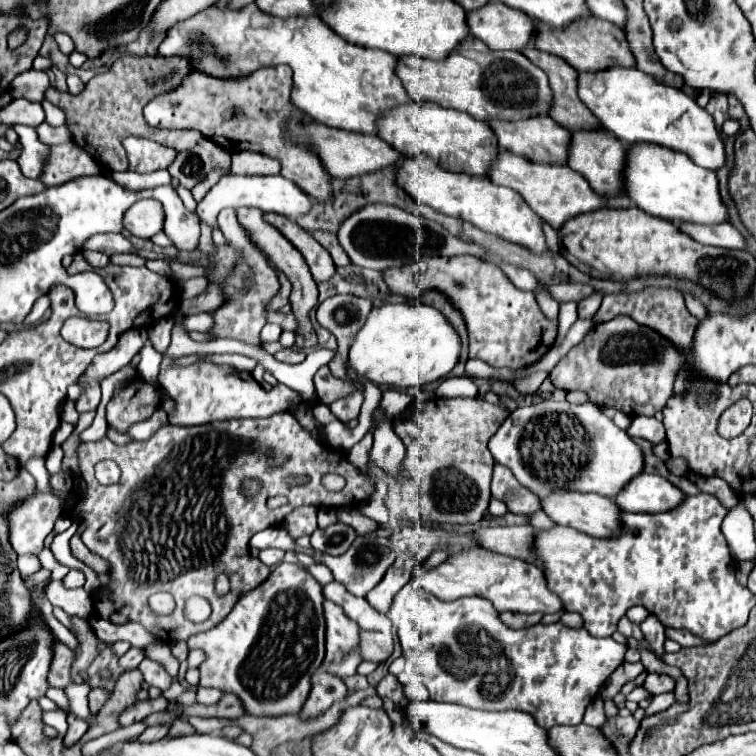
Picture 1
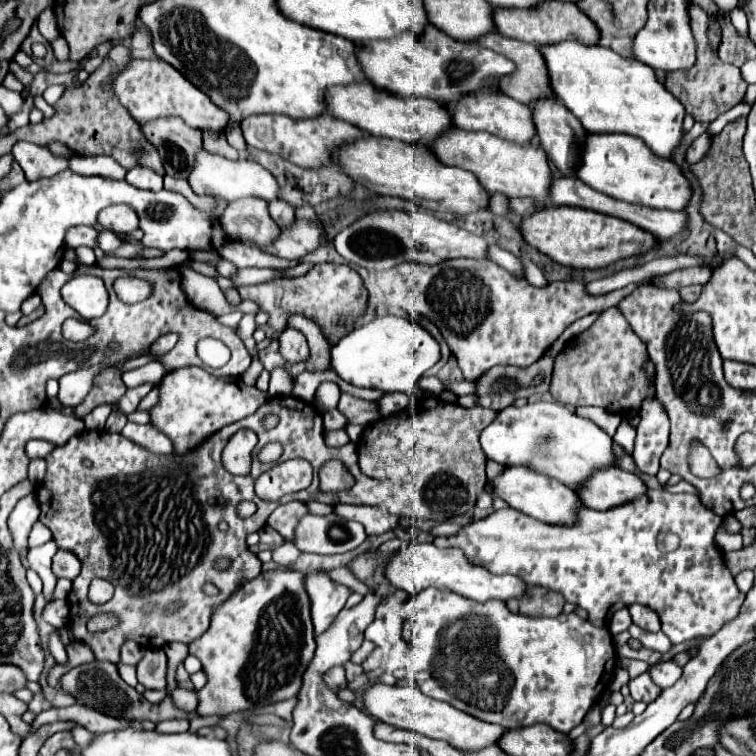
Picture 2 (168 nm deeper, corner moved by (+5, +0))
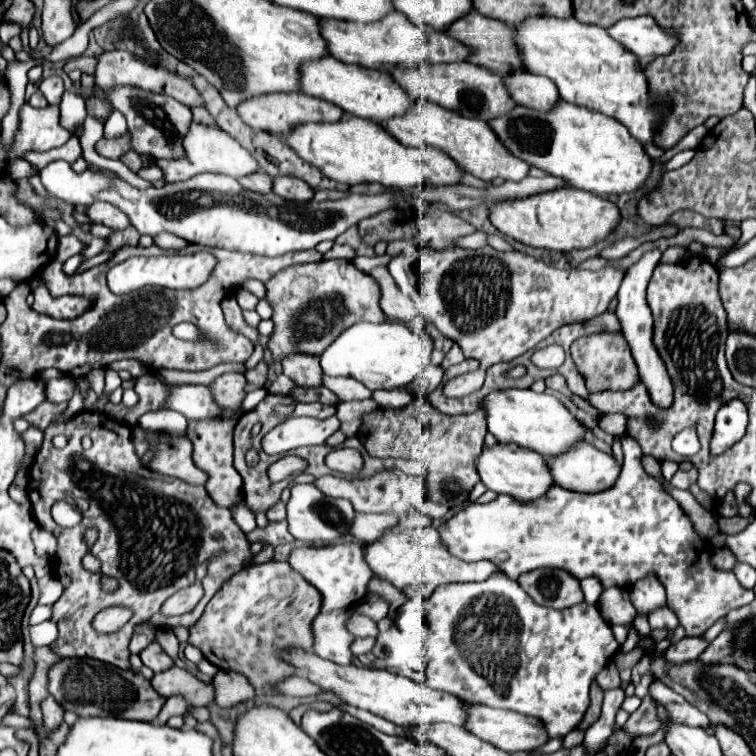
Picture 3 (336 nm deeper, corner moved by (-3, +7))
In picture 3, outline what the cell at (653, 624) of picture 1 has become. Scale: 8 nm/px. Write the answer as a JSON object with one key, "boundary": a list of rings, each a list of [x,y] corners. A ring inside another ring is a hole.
{"boundary":[[[645,576],[643,580],[637,580],[631,590],[631,602],[637,608],[637,612],[653,612],[661,606],[665,606],[665,588],[659,584],[657,576]]]}

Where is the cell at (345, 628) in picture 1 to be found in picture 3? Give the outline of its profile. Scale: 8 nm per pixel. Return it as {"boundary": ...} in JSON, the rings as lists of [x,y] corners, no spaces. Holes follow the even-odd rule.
{"boundary":[[[341,542],[341,544],[319,546],[319,548],[317,546],[299,546],[291,550],[287,562],[295,572],[299,572],[307,582],[311,582],[323,594],[321,612],[357,604],[367,594],[367,584],[373,576],[373,572],[369,570],[369,566],[363,560],[361,544],[355,544],[355,542]]]}

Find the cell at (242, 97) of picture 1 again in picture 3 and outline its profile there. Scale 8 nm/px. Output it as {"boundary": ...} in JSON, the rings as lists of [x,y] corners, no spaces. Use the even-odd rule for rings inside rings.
{"boundary":[[[111,50],[111,52],[103,52],[101,56],[97,56],[97,68],[95,68],[95,84],[101,88],[113,88],[115,84],[127,84],[127,86],[139,86],[143,90],[149,92],[157,92],[157,94],[167,94],[173,96],[175,100],[183,102],[185,106],[201,106],[203,98],[199,92],[195,92],[193,84],[189,80],[183,80],[181,76],[167,72],[163,68],[155,68],[143,60],[139,60],[137,56],[125,52],[125,50]]]}

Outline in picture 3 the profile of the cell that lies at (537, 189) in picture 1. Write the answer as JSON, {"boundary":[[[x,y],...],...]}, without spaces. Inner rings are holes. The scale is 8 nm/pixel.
{"boundary":[[[417,100],[411,106],[411,112],[407,112],[407,116],[395,116],[395,120],[387,120],[379,126],[385,128],[403,146],[415,146],[415,138],[417,138],[421,144],[439,148],[441,152],[451,156],[461,170],[465,170],[485,182],[489,182],[497,176],[501,176],[503,180],[521,180],[529,172],[527,162],[511,156],[507,152],[507,148],[497,140],[495,132],[483,120],[459,116],[457,112],[431,104],[429,100]]]}

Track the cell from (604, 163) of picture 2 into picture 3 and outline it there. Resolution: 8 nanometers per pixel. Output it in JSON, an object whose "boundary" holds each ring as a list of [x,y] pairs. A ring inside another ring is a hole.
{"boundary":[[[559,100],[551,112],[515,106],[507,116],[489,120],[487,124],[515,158],[549,176],[561,178],[571,188],[599,196],[623,194],[637,190],[651,172],[651,158],[623,124],[601,112],[567,104],[565,100]]]}

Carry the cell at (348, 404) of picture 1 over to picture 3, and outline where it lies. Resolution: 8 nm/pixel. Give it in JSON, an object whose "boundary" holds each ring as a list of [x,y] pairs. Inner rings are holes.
{"boundary":[[[331,416],[331,418],[325,418],[325,420],[317,420],[317,418],[287,418],[285,422],[277,424],[271,432],[267,432],[263,436],[263,450],[267,454],[283,454],[283,452],[295,450],[299,446],[317,446],[317,444],[323,444],[337,430],[339,430],[337,416]]]}

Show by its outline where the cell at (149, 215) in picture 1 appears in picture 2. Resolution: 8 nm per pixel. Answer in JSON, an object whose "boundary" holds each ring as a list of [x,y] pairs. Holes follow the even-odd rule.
{"boundary":[[[111,205],[99,213],[99,223],[113,233],[131,233],[139,229],[139,217],[135,209],[127,205]]]}

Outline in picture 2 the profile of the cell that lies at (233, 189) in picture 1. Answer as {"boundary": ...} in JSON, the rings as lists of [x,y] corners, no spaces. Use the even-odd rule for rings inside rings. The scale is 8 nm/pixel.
{"boundary":[[[205,149],[199,151],[199,155],[197,155],[195,169],[189,175],[189,185],[197,195],[221,197],[227,203],[231,203],[235,199],[243,199],[243,197],[257,197],[257,199],[265,199],[265,201],[279,199],[279,183],[275,183],[275,177],[265,167],[261,167],[259,163],[249,161],[249,159],[229,161],[225,157],[207,153]]]}

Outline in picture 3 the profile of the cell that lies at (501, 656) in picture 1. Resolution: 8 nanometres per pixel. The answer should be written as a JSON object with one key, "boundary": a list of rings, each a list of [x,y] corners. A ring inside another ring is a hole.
{"boundary":[[[503,572],[485,582],[439,586],[425,602],[429,648],[425,684],[467,702],[507,708],[543,722],[549,738],[569,734],[589,706],[589,686],[617,652],[609,624],[587,602],[565,610],[535,604]]]}

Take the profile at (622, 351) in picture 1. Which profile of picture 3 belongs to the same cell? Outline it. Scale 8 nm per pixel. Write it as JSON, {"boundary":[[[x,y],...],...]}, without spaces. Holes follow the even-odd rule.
{"boundary":[[[591,334],[583,336],[573,342],[571,356],[579,368],[579,372],[585,376],[585,384],[589,392],[601,392],[601,390],[629,390],[639,382],[639,372],[635,366],[635,360],[631,358],[631,350],[623,334]]]}

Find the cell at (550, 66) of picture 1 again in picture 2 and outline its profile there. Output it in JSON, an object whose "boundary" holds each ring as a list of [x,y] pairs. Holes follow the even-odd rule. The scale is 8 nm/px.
{"boundary":[[[497,31],[485,35],[483,39],[479,39],[477,45],[487,47],[487,49],[491,49],[495,53],[501,53],[501,55],[509,57],[511,61],[515,61],[515,65],[517,65],[515,75],[509,75],[509,77],[503,79],[503,91],[505,91],[505,95],[517,99],[519,103],[525,103],[527,107],[531,107],[535,101],[541,101],[541,99],[555,99],[555,93],[551,91],[551,79],[547,75],[547,61],[543,59],[543,53],[539,51],[537,45],[523,43],[523,41],[499,35]]]}

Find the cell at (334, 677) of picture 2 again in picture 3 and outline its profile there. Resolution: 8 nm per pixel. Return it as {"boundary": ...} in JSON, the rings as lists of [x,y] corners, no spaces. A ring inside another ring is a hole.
{"boundary":[[[351,604],[351,608],[339,608],[339,612],[321,612],[315,616],[311,624],[313,632],[313,650],[317,656],[337,664],[351,664],[351,644],[355,636],[347,632],[347,620],[359,614],[359,604]]]}

